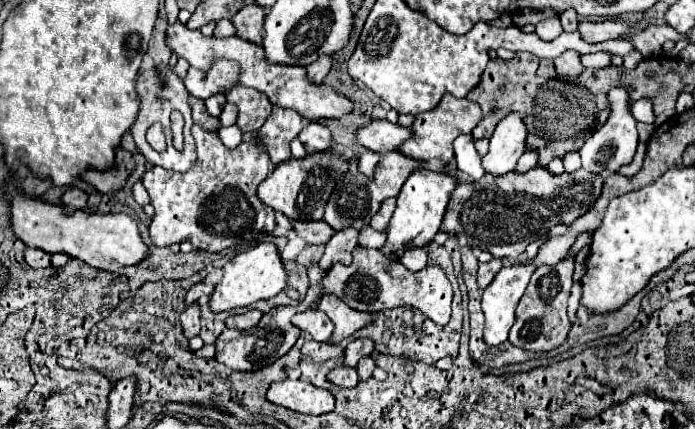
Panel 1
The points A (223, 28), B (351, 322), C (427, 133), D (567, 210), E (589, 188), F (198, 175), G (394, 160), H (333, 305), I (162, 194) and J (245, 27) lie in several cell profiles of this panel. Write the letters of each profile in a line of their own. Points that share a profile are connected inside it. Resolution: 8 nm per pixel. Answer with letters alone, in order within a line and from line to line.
A
B H
C
D E
F I
G
J

